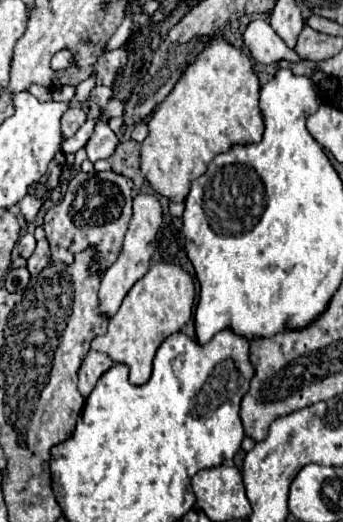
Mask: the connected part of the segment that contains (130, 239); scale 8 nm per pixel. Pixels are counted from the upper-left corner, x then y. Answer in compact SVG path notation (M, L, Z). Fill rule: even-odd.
M135 195L133 197L133 217L129 223L129 231L123 241L123 249L119 253L119 259L105 271L101 279L101 289L99 289L99 311L105 311L105 315L115 315L123 297L127 291L135 285L137 279L141 279L149 271L149 261L155 251L155 235L157 229L163 223L163 213L161 213L161 203L155 195Z

